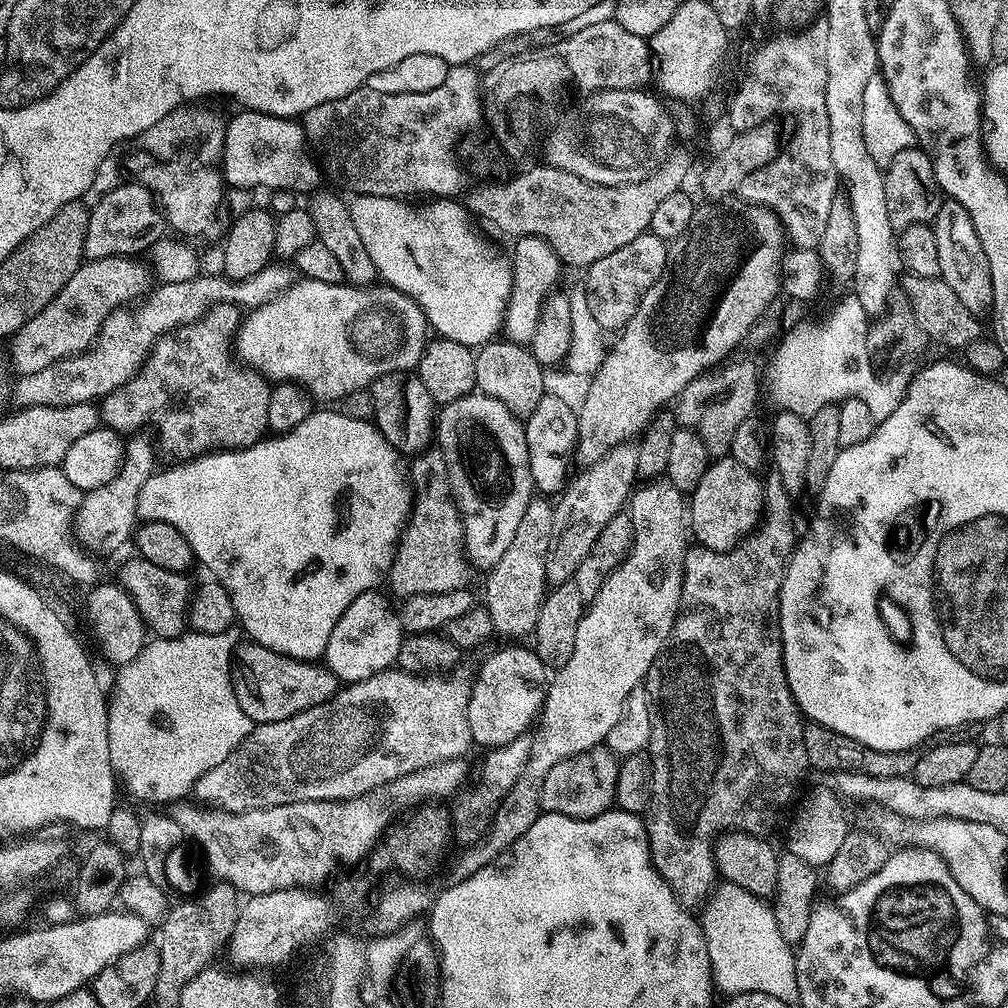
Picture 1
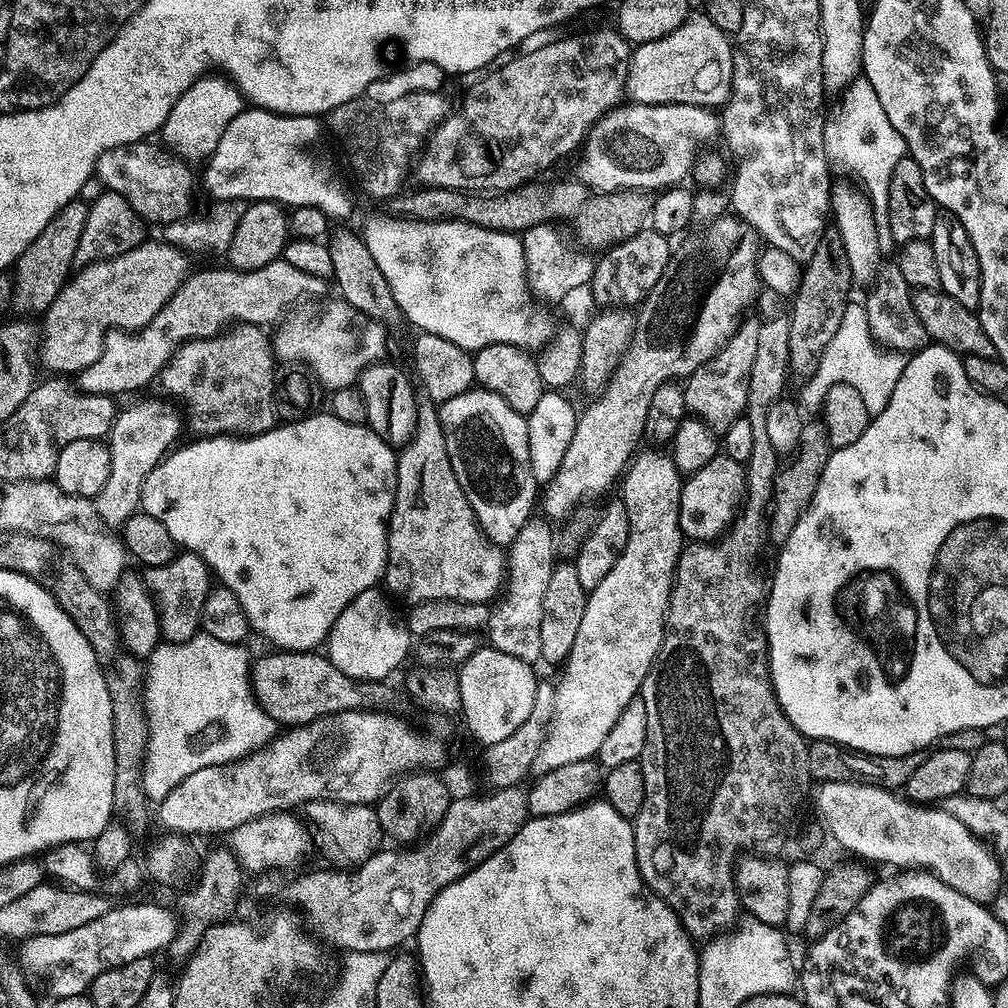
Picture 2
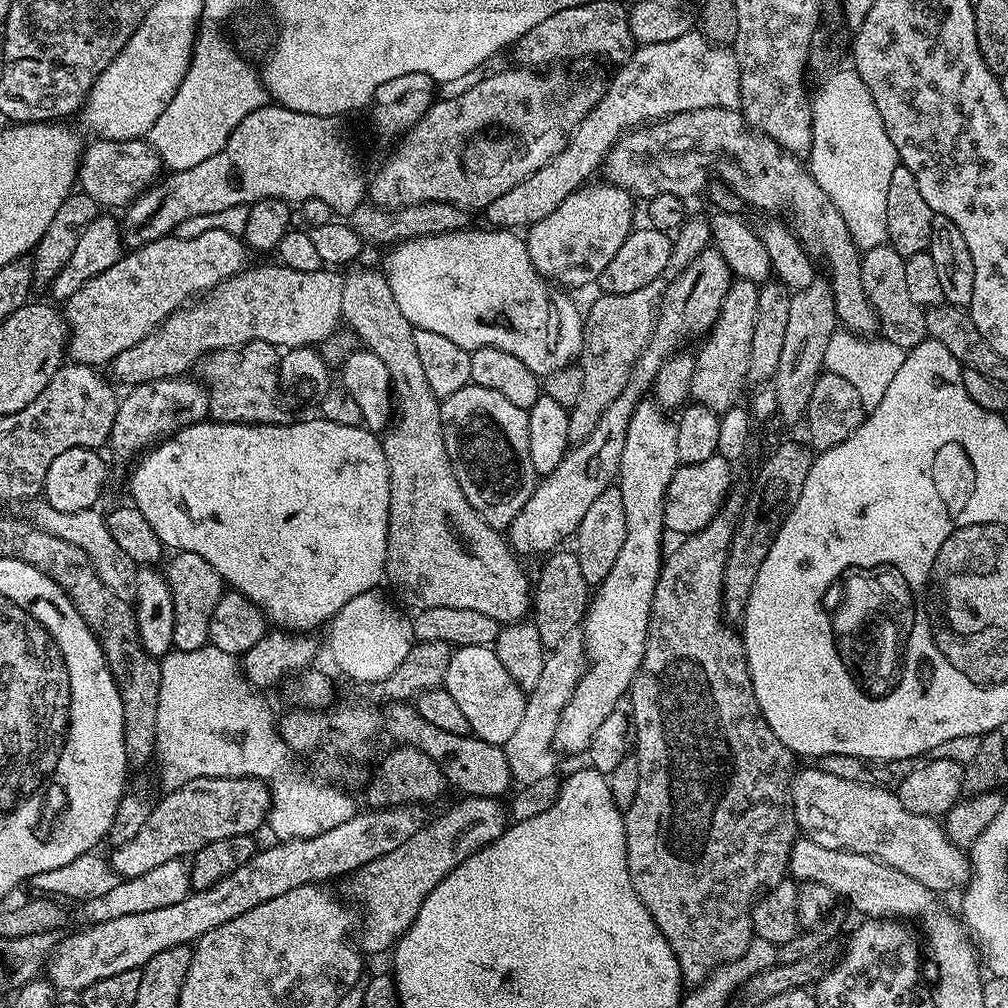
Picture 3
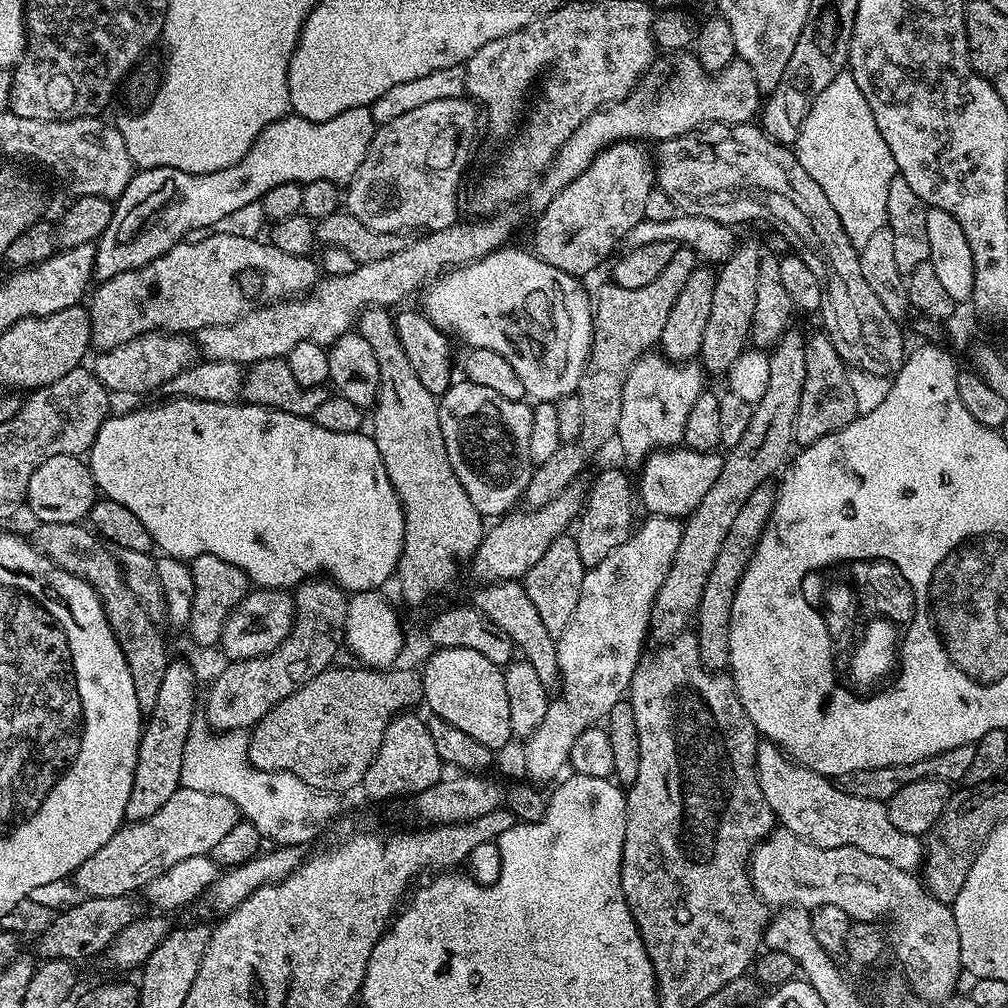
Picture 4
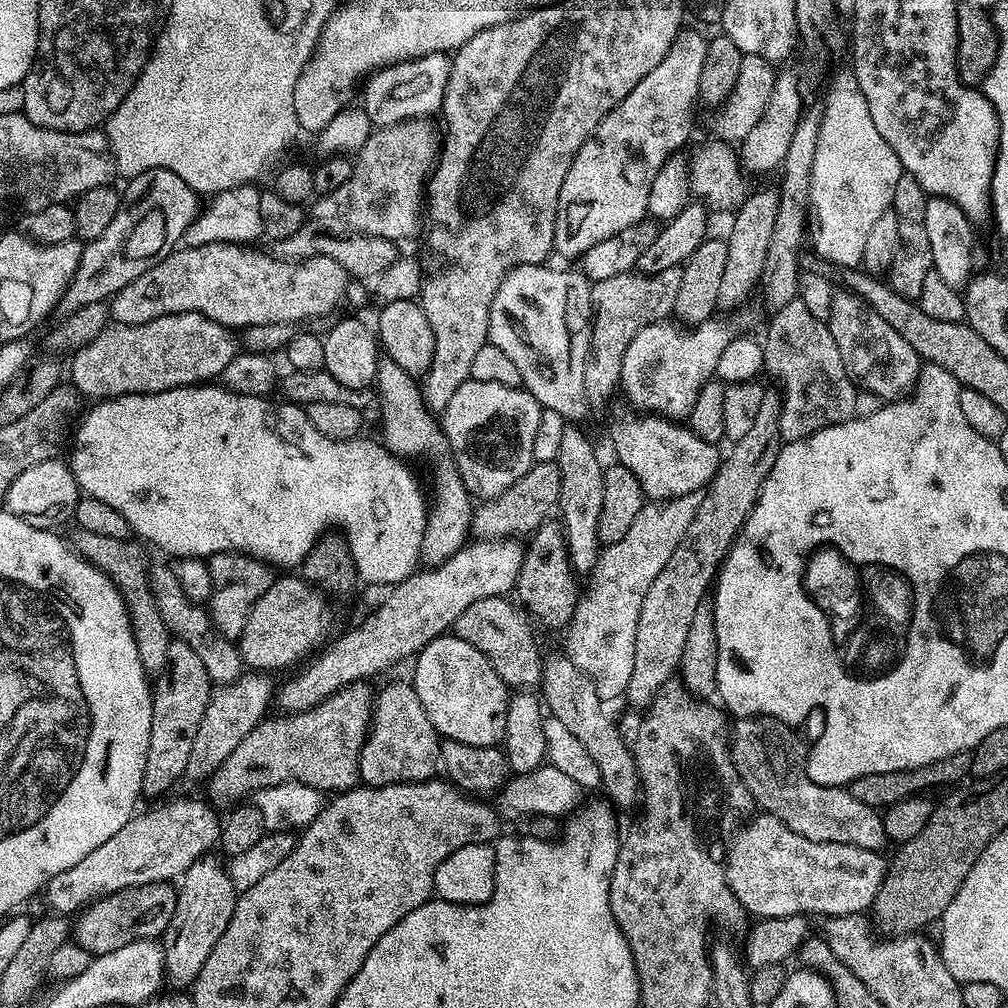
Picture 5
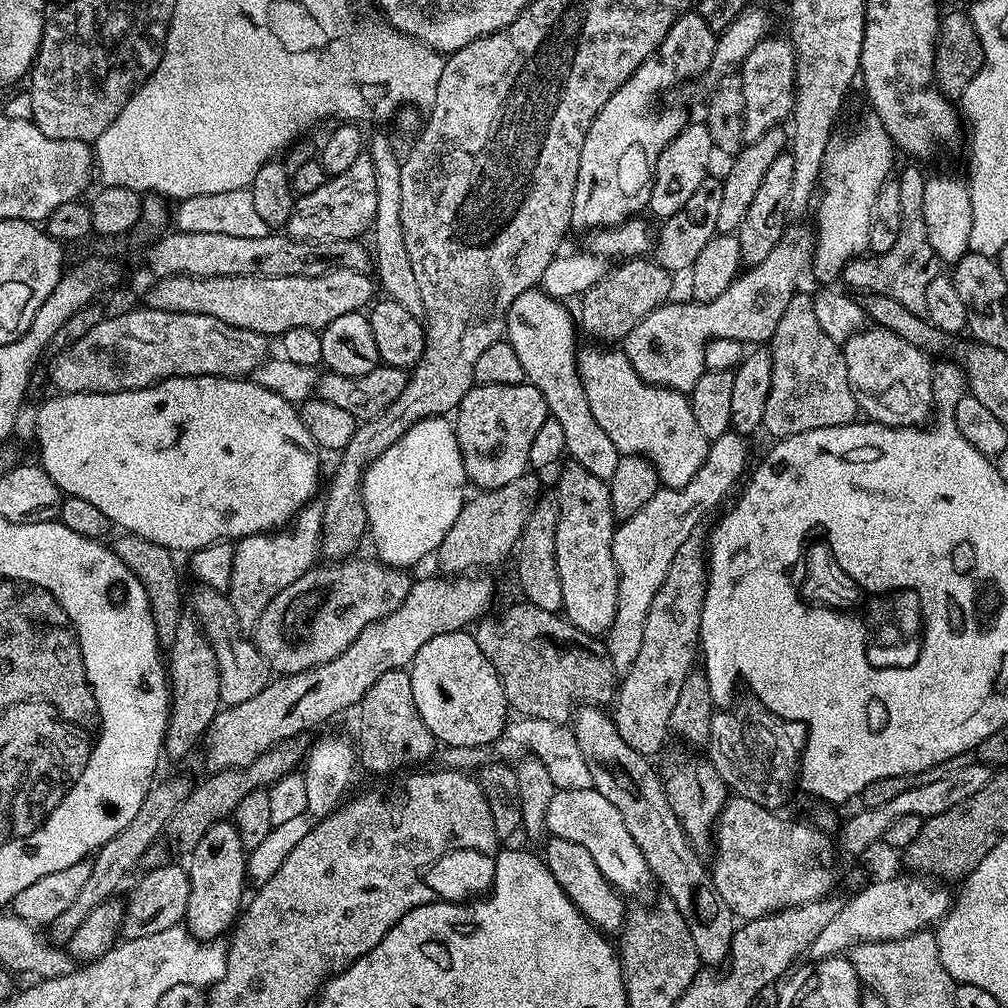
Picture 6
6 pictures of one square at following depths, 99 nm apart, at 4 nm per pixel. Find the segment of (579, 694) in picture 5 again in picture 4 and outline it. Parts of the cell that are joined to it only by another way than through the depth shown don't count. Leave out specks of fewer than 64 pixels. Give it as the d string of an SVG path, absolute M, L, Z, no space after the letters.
M498 580L493 583L485 583L478 587L476 593L473 594L471 603L482 614L486 614L486 618L490 618L492 622L502 626L502 630L506 630L506 634L512 639L513 645L517 649L524 651L523 659L530 665L534 666L534 670L538 670L538 678L542 678L542 686L549 690L555 689L560 684L560 667L558 666L558 654L556 653L557 637L550 634L550 630L546 630L546 625L542 623L542 617L539 616L538 610L534 607L534 602L530 602L530 594L526 594L523 583L515 580Z

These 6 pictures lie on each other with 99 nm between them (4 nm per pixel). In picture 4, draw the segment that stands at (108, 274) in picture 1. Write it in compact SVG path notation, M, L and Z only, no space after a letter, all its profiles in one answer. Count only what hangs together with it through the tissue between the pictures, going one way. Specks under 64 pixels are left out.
M216 230L201 235L193 244L175 244L166 254L154 258L146 266L126 270L124 274L114 274L114 278L101 281L91 293L92 304L92 348L107 350L130 342L136 336L147 332L171 330L176 334L196 334L202 328L232 324L253 308L264 302L275 302L289 298L299 298L316 286L315 259L307 256L285 254L271 242L257 238L238 238L238 234L226 234Z

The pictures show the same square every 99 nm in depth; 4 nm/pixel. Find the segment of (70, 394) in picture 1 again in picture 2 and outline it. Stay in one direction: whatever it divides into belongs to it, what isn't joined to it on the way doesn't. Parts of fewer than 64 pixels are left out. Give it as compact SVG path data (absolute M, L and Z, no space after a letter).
M282 258L262 266L262 270L249 272L223 267L193 271L145 328L108 332L98 362L86 366L86 370L78 374L80 391L113 398L120 398L123 392L136 392L151 380L153 383L176 349L188 340L216 336L233 322L268 326L271 320L281 319L283 308L290 307L307 292L320 292L326 288L325 281L302 274L302 270L290 266L290 262Z

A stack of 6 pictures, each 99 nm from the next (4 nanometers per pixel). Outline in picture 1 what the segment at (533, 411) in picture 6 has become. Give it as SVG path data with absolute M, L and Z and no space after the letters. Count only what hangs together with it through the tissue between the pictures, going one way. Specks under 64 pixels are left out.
M483 394L463 396L439 409L434 436L438 444L440 440L439 447L446 458L450 474L452 496L456 500L457 510L460 511L460 519L464 522L464 551L469 565L473 569L493 568L498 558L506 554L506 549L518 530L518 522L522 522L522 514L534 497L530 454L526 446L526 434L521 417L510 414L510 410L502 406L502 402L489 396Z

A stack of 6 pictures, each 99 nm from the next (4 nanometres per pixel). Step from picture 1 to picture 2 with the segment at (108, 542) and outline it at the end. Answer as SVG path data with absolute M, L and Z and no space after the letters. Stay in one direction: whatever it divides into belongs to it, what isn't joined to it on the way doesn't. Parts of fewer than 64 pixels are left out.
M142 400L130 405L125 412L124 409L117 411L112 431L106 437L112 459L110 478L106 478L106 486L102 486L102 490L94 497L94 503L101 523L109 529L123 529L126 521L135 512L141 511L140 499L146 478L177 443L175 440L180 436L180 428L182 432L181 413L171 403L160 400Z

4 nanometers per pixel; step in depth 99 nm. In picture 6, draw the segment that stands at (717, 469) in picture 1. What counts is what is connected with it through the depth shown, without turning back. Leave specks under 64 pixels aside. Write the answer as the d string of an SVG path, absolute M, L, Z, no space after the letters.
M616 346L581 347L576 353L580 389L586 394L594 422L606 430L617 452L626 456L645 456L654 466L661 485L681 488L698 474L710 441L694 418L691 399L678 390L646 382L630 366L628 356Z

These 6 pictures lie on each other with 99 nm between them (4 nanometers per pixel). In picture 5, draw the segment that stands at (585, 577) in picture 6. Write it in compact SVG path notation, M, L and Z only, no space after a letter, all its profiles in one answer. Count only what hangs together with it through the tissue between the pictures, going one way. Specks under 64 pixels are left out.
M576 424L564 426L556 463L562 477L558 512L561 512L559 515L564 525L564 537L568 543L568 557L577 573L588 574L595 568L596 559L599 558L602 551L602 545L598 538L598 515L602 512L602 478L605 467L603 463L600 464L589 438Z

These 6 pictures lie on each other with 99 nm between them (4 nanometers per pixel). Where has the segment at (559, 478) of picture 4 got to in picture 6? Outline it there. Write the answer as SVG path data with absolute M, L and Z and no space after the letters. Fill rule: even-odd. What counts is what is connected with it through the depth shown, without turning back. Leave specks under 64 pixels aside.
M628 258L621 268L608 270L596 285L590 286L579 297L578 324L593 336L596 342L623 342L634 328L661 304L669 303L673 273L648 258ZM536 474L519 476L501 488L477 491L473 500L471 497L464 503L436 551L436 559L445 575L456 576L476 570L478 566L494 566L515 551L521 532L542 495L540 480L532 475Z

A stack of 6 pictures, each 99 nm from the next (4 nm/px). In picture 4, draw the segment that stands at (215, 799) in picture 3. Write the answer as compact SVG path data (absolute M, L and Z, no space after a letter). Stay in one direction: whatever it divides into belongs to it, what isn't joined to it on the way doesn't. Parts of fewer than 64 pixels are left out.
M181 787L170 798L170 802L166 802L162 810L150 814L150 818L134 820L120 827L112 835L110 842L102 846L102 850L90 854L90 858L82 862L82 866L74 874L74 883L85 897L110 898L136 894L136 891L139 893L152 879L170 869L170 866L177 865L182 859L211 854L214 846L218 846L218 842L222 842L222 838L226 838L226 834L230 834L230 830L234 830L234 826L239 824L241 819L240 809L230 798L224 798L222 794L205 794L202 790Z

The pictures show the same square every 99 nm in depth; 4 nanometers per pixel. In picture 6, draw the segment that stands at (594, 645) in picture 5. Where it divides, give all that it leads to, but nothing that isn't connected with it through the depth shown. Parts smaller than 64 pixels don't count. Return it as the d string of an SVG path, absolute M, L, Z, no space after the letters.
M729 430L722 434L722 438L711 441L706 462L702 462L702 468L698 474L694 474L694 478L690 478L690 482L686 482L686 486L661 486L654 498L650 498L650 502L646 502L646 506L634 514L634 518L617 523L612 534L612 553L620 570L618 606L614 622L606 633L606 651L617 673L627 672L634 658L638 658L646 614L650 614L650 602L654 602L654 594L658 594L658 586L662 586L662 578L666 578L666 570L670 570L674 554L678 554L678 546L694 535L704 515L714 511L727 498L728 491L737 487L736 479L748 462L748 444L744 440L747 439L741 433Z

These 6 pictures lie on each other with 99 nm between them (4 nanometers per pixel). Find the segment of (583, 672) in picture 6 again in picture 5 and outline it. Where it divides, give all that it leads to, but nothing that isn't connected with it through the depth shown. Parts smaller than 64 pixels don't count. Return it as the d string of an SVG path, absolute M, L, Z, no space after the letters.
M498 596L471 603L455 622L454 634L462 638L462 642L470 642L470 646L477 648L491 662L498 678L502 678L509 689L532 690L539 685L544 675L545 653L540 652L529 613L521 610L515 603L512 605L510 600Z

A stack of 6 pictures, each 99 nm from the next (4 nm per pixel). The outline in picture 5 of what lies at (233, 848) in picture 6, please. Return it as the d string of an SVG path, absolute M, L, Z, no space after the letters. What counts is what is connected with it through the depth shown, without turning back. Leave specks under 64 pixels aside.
M219 855L199 856L186 869L178 884L174 918L170 918L170 926L162 937L164 974L167 983L176 987L173 989L187 989L196 981L202 966L206 966L206 958L210 958L210 950L218 946L218 938L230 926L237 895L225 861Z

